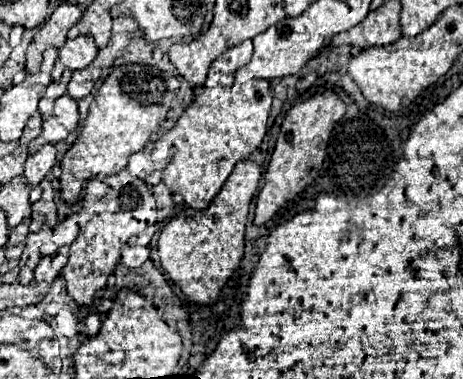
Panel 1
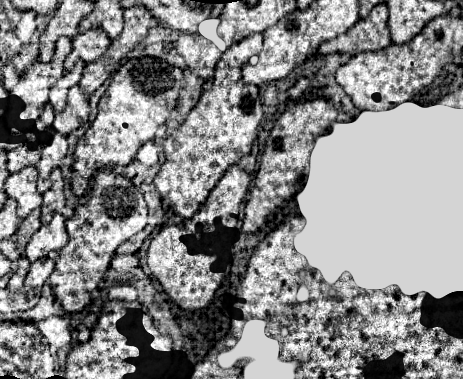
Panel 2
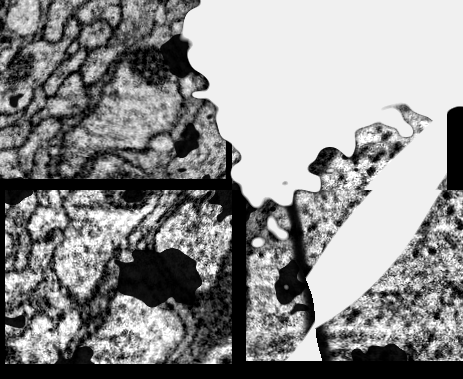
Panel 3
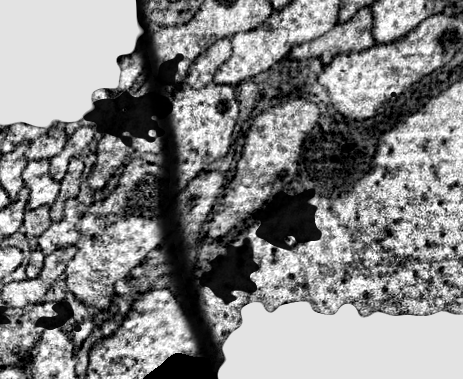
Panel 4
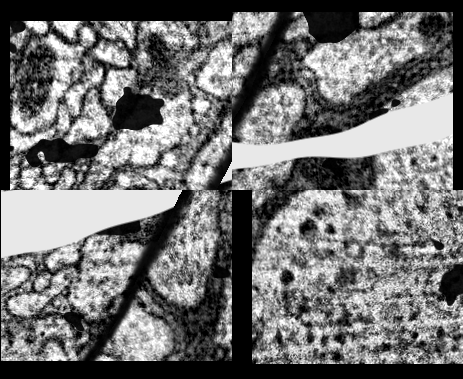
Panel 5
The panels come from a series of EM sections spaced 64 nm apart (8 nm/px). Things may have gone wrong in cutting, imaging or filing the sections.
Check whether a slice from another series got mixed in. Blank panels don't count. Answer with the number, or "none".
none

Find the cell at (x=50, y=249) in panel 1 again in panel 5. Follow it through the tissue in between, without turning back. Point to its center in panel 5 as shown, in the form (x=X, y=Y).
(x=68, y=255)

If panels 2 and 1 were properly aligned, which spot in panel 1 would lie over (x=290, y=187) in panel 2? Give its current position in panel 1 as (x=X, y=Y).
(x=300, y=179)

